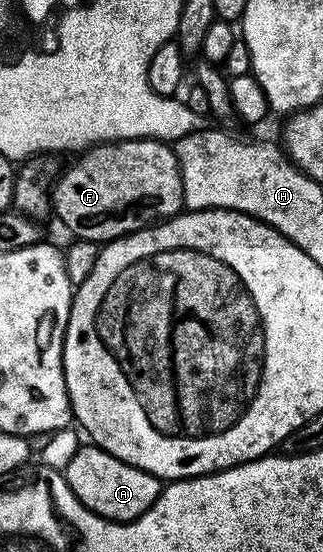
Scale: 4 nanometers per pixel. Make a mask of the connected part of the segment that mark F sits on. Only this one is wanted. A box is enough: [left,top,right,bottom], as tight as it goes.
[51,139,184,245]

